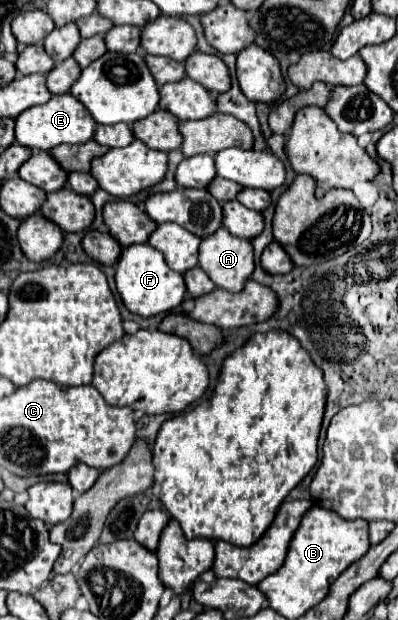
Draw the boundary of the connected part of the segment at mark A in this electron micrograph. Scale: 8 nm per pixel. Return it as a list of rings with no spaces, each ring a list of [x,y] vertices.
[[[219,228],[201,240],[199,266],[219,288],[239,292],[255,270],[253,246],[249,240],[229,234],[227,228]]]

